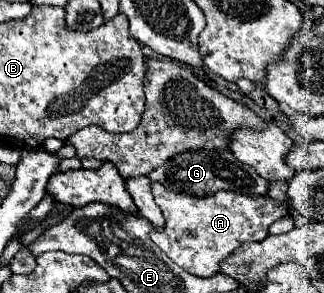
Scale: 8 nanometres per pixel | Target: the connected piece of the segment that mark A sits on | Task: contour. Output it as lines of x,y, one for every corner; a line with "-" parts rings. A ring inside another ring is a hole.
152,184
152,192
166,218
166,230
154,232
152,242
170,260
194,276
216,274
220,270
220,260
224,260
234,248
244,242
264,240
268,236
268,226
288,214
288,208
272,198
252,198
234,192
216,192
216,196
196,198
168,192
160,184

